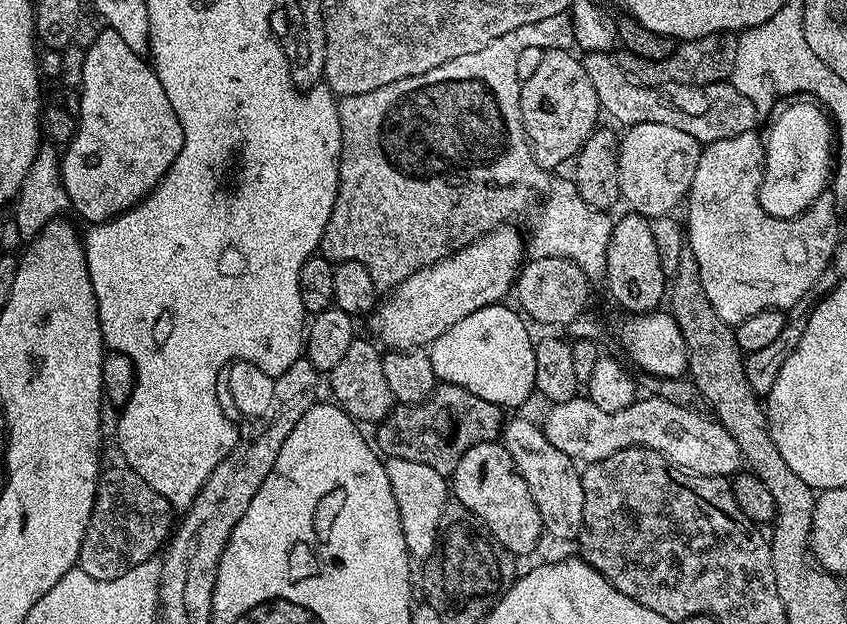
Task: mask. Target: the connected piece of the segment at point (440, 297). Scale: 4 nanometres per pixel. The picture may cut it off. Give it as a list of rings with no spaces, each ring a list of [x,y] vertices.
[[[512,226],[487,232],[453,256],[410,274],[391,295],[377,303],[370,316],[372,332],[377,337],[372,336],[388,350],[423,349],[446,334],[454,322],[462,322],[466,314],[501,303],[505,299],[503,296],[513,291],[526,260],[525,237],[508,227]]]

